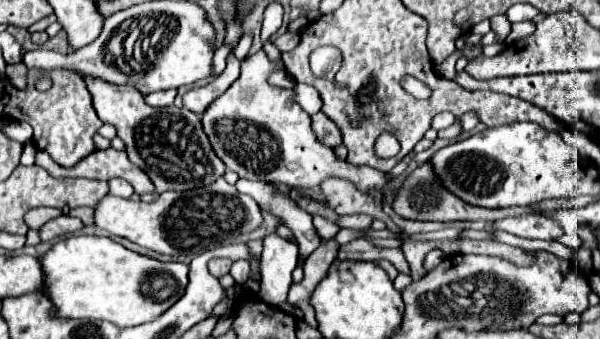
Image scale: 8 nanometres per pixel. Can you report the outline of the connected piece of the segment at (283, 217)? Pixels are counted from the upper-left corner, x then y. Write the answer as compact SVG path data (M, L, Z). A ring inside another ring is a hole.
M238 180L236 188L248 196L252 196L260 210L270 212L276 216L286 228L292 230L294 242L298 246L298 258L306 258L310 252L314 252L320 246L320 236L316 234L312 226L312 216L302 210L294 200L290 200L284 192L280 192L274 184L266 182L248 182L248 180Z

